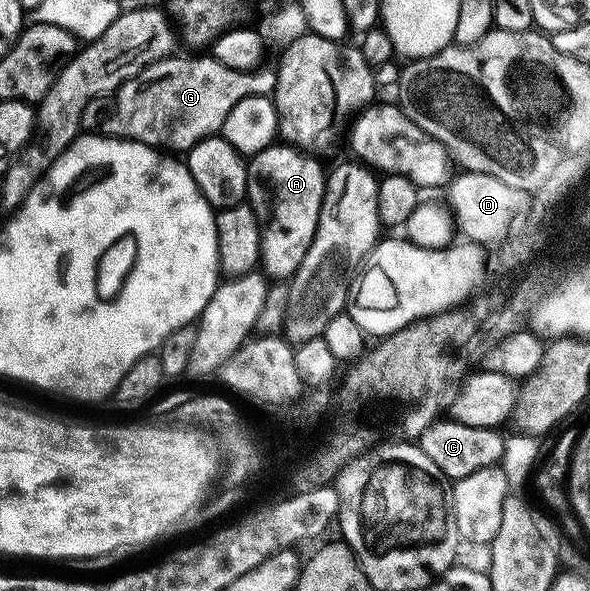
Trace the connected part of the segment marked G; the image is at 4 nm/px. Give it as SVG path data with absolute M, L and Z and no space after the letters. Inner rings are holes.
M213 57L175 58L157 60L121 84L114 92L113 106L101 128L102 134L113 139L131 139L164 153L186 153L201 140L222 132L225 117L229 117L237 101L254 95L271 95L275 89L274 70L238 71L221 65Z

